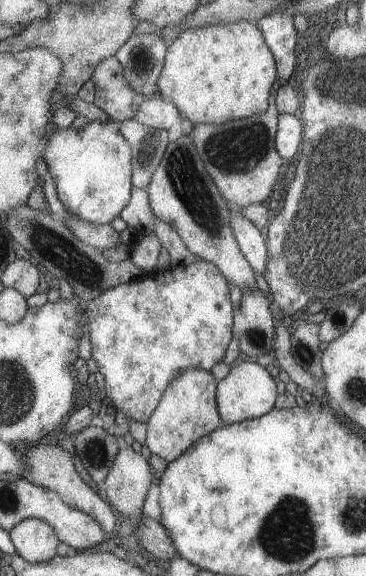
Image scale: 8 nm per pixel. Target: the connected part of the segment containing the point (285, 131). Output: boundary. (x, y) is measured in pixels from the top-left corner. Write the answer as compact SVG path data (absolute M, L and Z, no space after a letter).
M280 114L277 117L275 149L282 160L292 162L299 152L302 123L296 114Z

